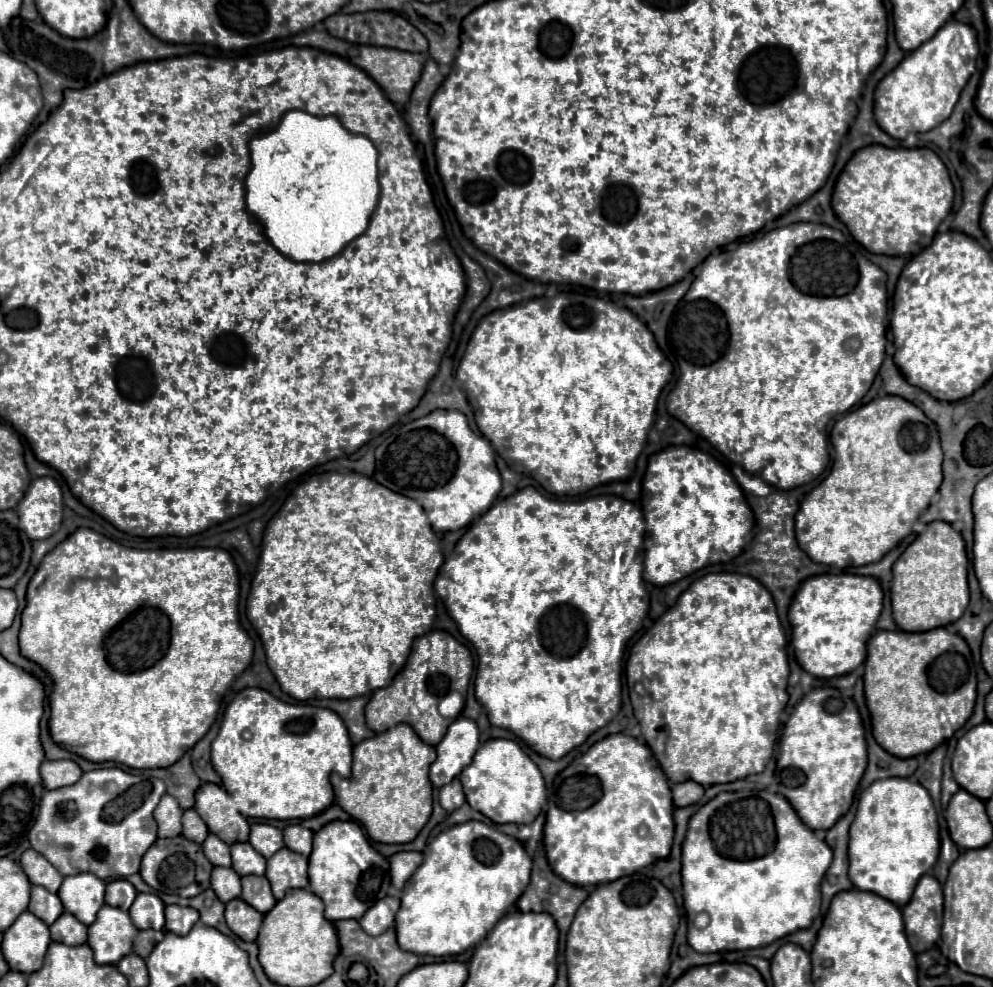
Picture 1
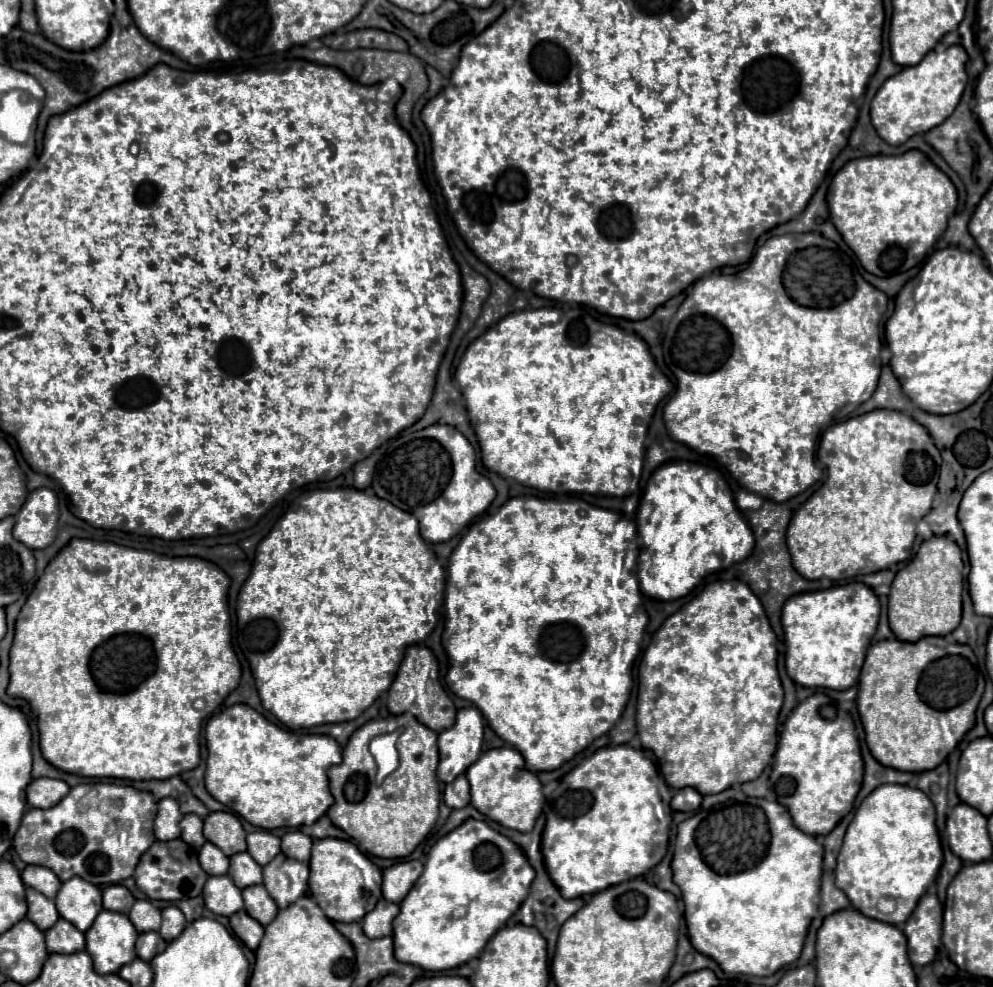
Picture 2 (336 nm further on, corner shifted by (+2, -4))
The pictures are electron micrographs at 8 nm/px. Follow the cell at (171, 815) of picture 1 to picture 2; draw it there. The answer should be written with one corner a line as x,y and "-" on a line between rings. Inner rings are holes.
163,798
159,800
159,812
155,818
155,838
157,840
175,840
181,836
181,822
183,814
179,810
177,800
173,798

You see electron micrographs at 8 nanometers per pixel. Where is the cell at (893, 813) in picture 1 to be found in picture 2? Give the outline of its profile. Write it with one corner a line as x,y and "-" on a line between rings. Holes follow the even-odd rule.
883,784
861,802
847,828
837,856
835,882
861,914
903,924
941,872
947,854
953,852
939,842
935,806
929,796
903,784

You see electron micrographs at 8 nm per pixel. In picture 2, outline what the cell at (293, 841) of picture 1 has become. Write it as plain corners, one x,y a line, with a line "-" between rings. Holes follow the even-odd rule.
295,830
295,832
287,832
283,838
281,838
281,852
289,858
295,858
299,862
309,862
309,856
311,856
311,846
313,846
313,840
311,836

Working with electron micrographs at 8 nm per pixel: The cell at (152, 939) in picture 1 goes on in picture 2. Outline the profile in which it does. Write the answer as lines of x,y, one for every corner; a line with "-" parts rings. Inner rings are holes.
145,932
139,934
137,938
137,956
145,962
149,962
155,954
159,954
163,950
165,942
161,940
161,936
157,932

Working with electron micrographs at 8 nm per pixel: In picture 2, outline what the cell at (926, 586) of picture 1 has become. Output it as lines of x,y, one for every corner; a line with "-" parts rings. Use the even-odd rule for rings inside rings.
947,536
925,540
915,558
897,572
889,592
889,626
903,642
925,636
947,636
961,622
963,560
959,546

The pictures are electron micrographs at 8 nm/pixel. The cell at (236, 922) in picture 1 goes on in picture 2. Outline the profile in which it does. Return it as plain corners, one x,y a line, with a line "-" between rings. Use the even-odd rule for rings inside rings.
239,910
235,912
231,918
231,928
235,932
235,936
249,948
249,950
255,950
263,938
263,926
249,918
249,914
245,914
245,910

